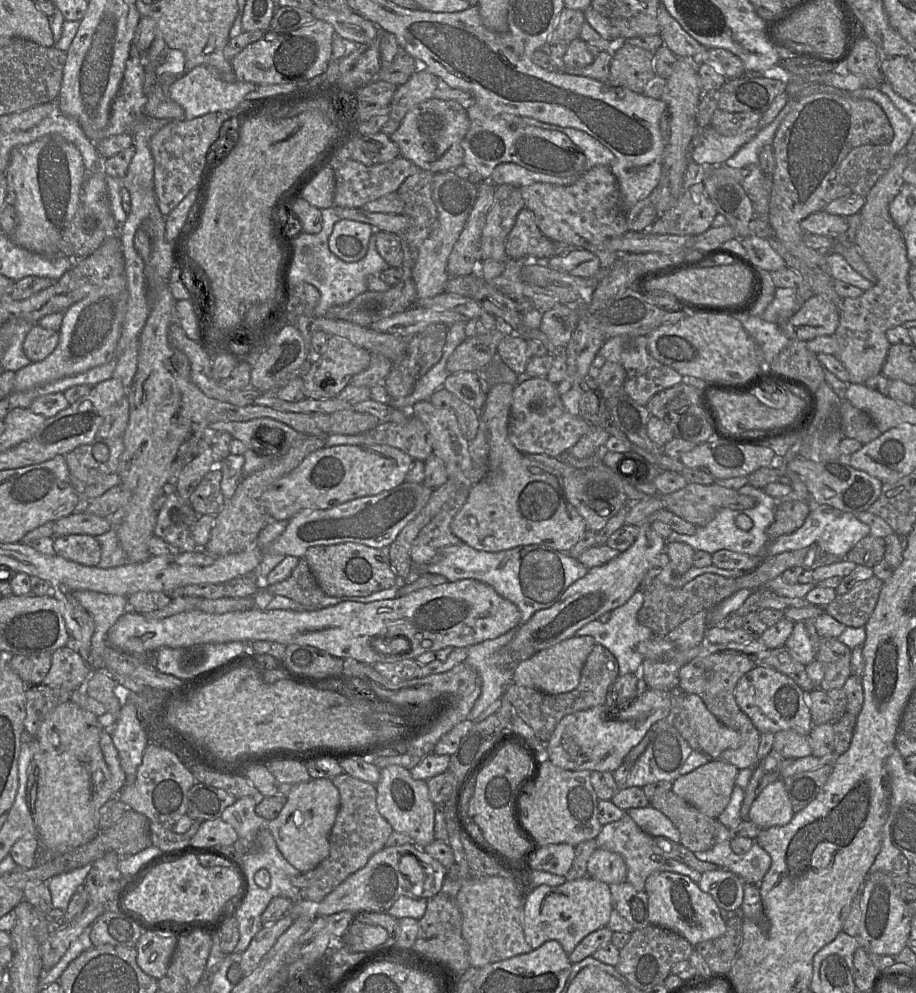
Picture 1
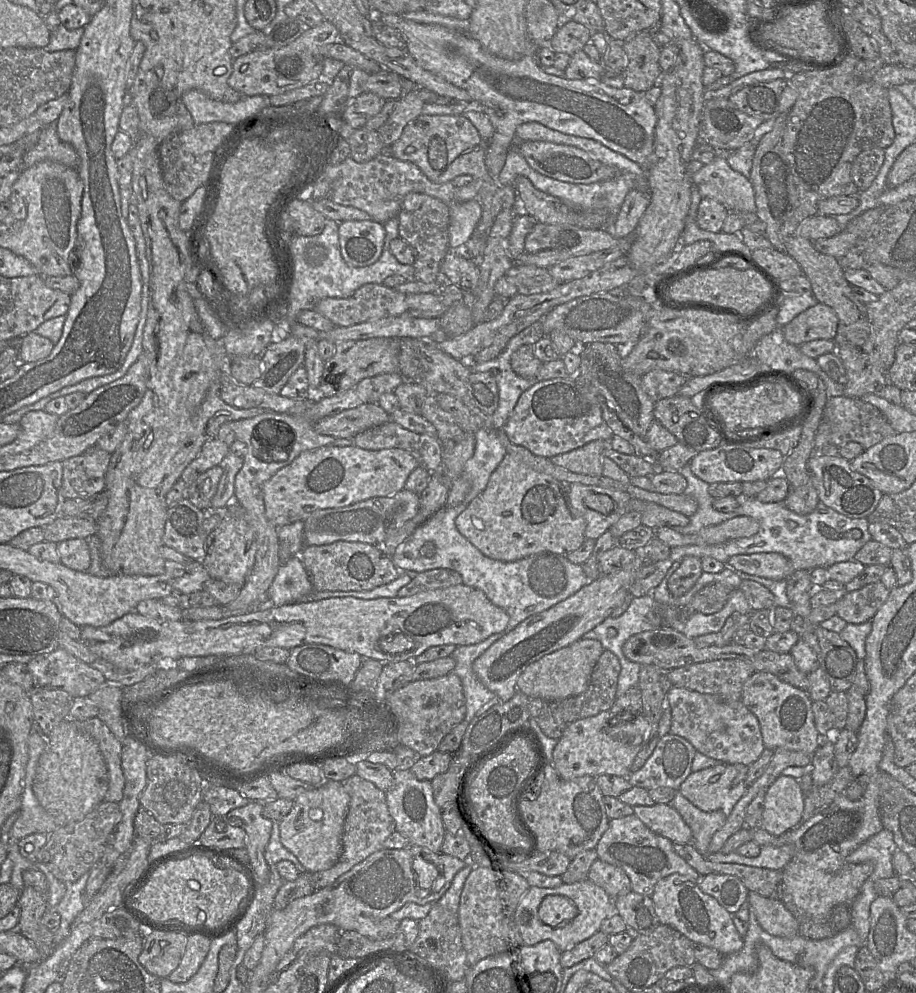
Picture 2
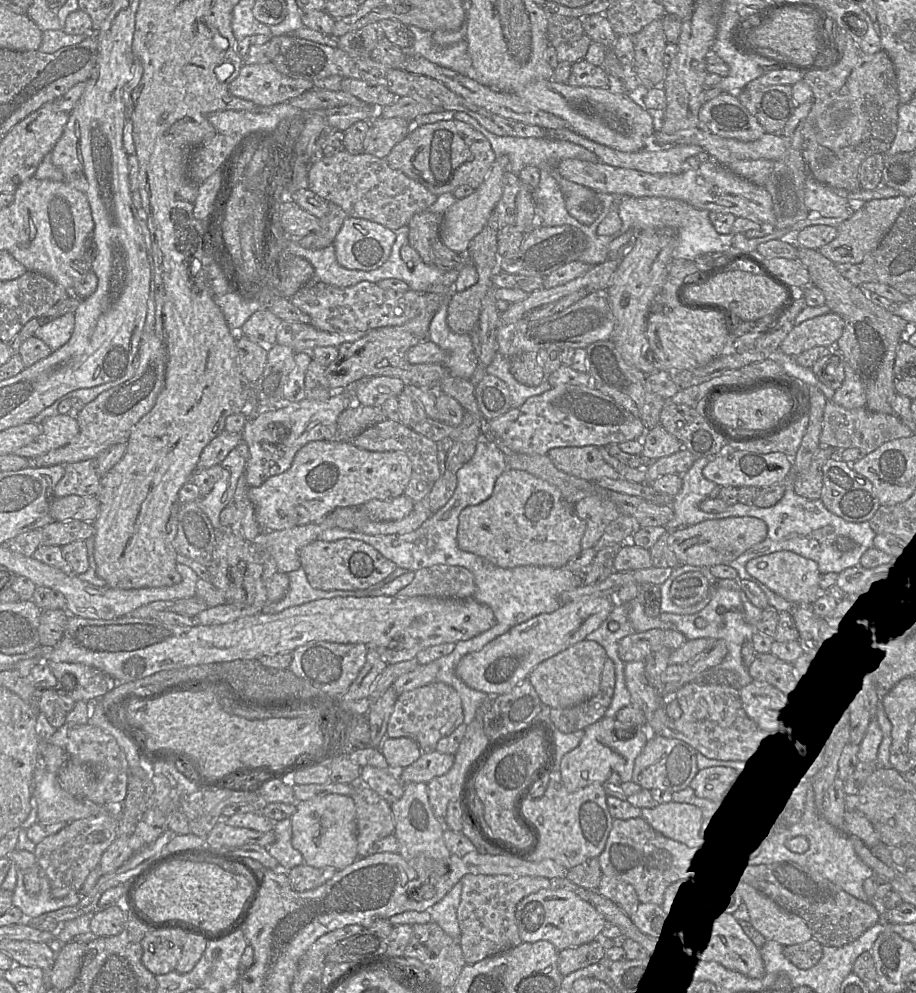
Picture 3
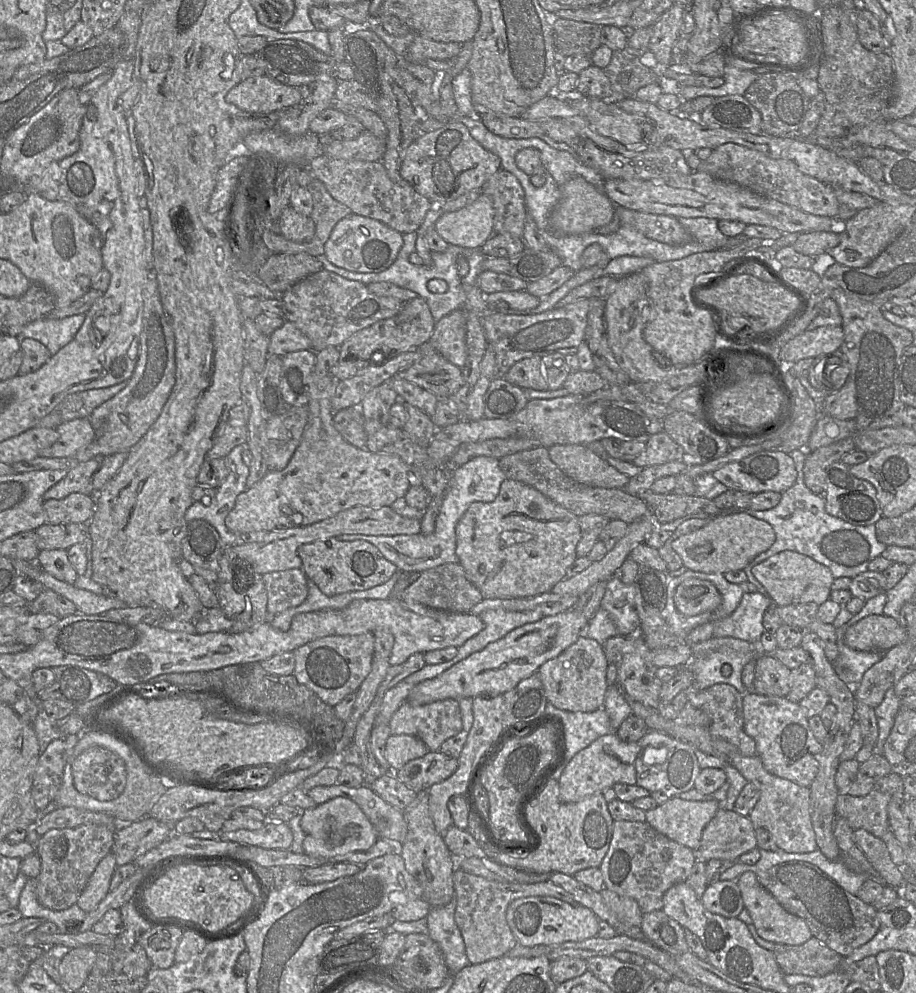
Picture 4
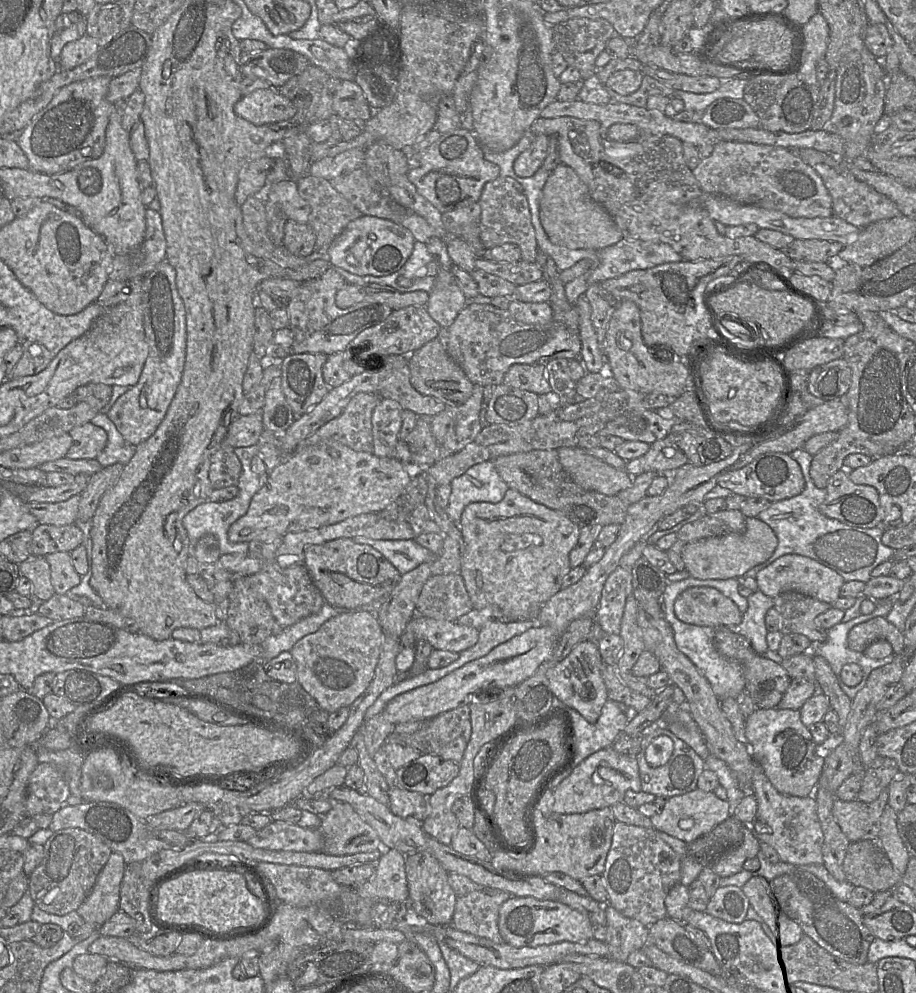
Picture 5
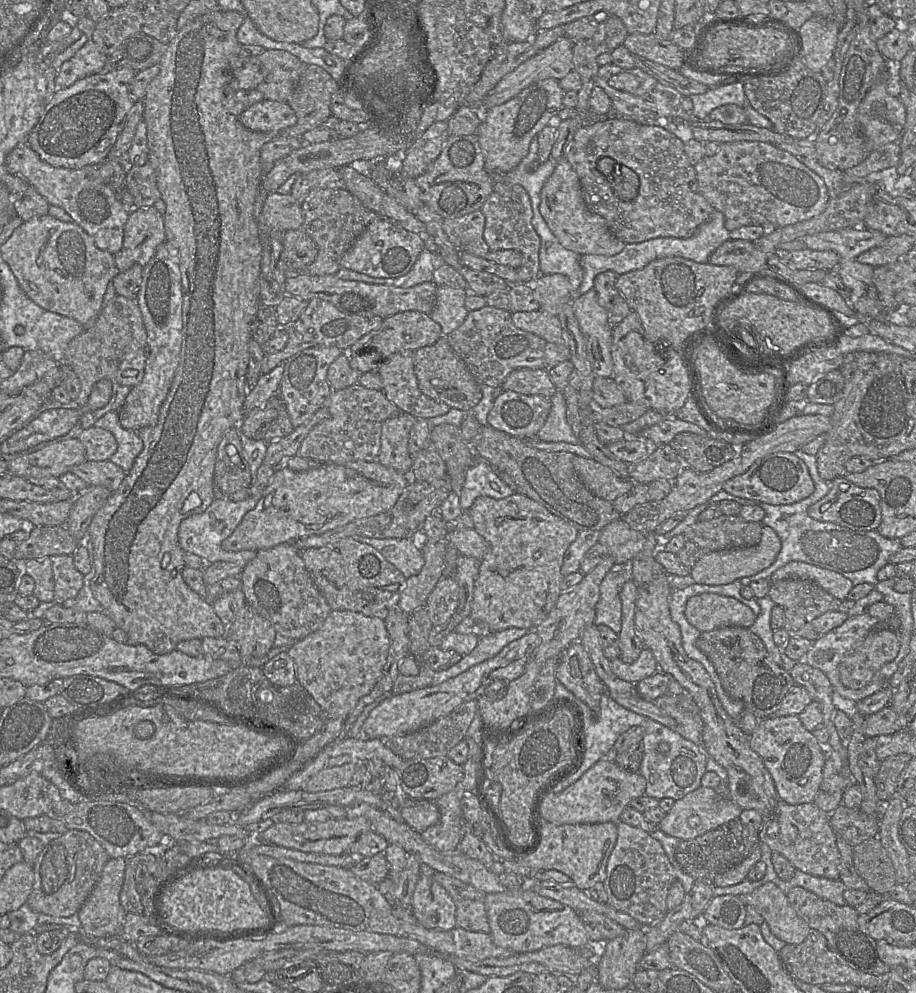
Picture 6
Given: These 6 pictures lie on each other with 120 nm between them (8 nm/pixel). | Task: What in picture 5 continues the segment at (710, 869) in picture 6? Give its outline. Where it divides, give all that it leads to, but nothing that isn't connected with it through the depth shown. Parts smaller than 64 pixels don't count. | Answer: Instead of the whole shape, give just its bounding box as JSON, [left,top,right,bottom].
[687,816,744,866]

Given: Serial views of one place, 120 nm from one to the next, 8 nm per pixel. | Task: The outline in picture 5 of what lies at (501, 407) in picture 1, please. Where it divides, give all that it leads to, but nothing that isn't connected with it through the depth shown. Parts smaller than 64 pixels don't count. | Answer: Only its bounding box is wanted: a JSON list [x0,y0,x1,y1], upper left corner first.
[459,488,580,622]

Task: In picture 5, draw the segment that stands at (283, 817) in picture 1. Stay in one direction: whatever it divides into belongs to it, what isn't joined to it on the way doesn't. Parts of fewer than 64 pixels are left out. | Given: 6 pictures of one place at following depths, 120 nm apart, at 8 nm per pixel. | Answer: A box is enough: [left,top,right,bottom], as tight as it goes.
[318,802,386,856]

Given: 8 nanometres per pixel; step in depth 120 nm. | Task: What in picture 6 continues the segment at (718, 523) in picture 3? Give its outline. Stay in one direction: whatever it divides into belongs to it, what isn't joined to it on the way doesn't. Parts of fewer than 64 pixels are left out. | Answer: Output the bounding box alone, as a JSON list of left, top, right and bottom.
[690,527,781,585]

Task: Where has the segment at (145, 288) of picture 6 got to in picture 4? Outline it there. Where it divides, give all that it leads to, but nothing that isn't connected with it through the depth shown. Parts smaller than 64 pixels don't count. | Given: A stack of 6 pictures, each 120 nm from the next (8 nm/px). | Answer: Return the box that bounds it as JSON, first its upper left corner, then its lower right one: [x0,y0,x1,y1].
[75,278,175,462]

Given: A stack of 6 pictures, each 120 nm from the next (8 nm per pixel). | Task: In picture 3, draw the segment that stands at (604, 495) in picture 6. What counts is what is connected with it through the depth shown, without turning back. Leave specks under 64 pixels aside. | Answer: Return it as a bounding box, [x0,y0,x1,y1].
[547,446,621,481]

